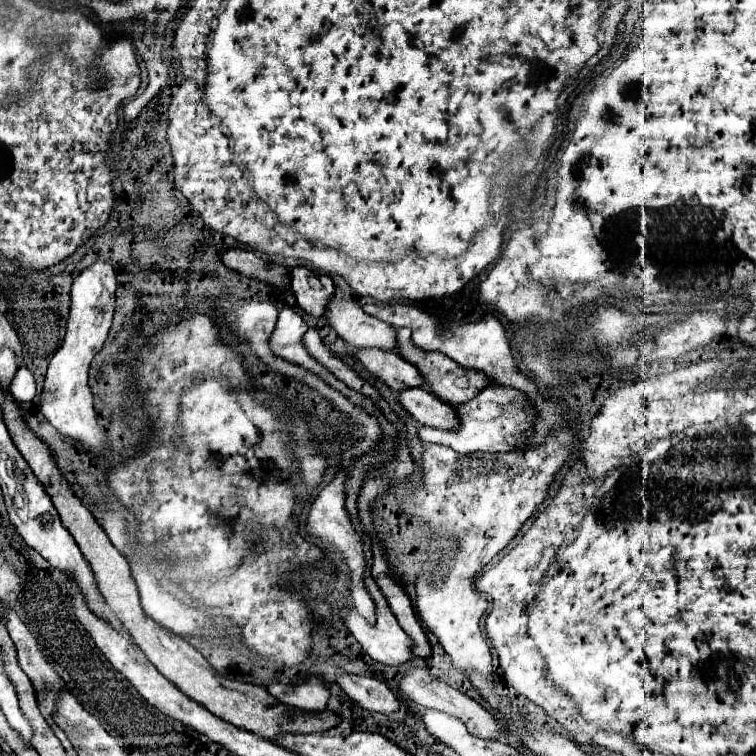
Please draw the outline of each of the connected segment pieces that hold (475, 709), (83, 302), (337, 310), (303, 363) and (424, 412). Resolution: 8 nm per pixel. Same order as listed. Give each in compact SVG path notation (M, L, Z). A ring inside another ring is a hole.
M413 668L409 672L405 672L401 678L399 678L399 690L413 702L417 702L419 706L425 706L425 708L435 708L435 710L441 710L441 712L447 712L455 718L459 718L467 730L471 734L475 734L477 738L485 738L485 740L491 740L491 738L499 738L507 732L507 726L503 722L497 722L493 718L491 712L487 712L481 704L477 704L473 698L467 698L465 694L461 694L459 690L451 688L449 684L437 680L435 676L429 674L427 668Z
M97 260L85 268L71 286L71 312L67 320L67 336L63 346L51 358L41 392L41 412L63 436L69 436L85 446L93 456L101 456L107 448L107 434L97 422L93 410L93 394L87 384L87 370L93 356L101 350L115 312L115 272L107 260Z
M335 294L335 298L329 298L327 302L323 318L339 334L339 338L353 346L377 346L383 350L395 348L395 328L375 316L365 314L355 300Z
M283 308L279 312L275 330L269 338L271 352L279 358L285 358L287 362L293 362L293 364L313 372L315 376L323 378L325 384L329 384L331 388L341 392L349 402L353 402L355 406L365 408L367 412L373 412L373 402L369 398L365 398L363 394L347 388L343 382L333 378L333 374L329 374L329 370L325 370L321 364L317 366L317 362L305 352L305 348L301 346L301 338L303 338L305 332L307 332L307 324L301 320L301 316L297 316L291 308Z
M407 388L397 394L397 402L419 422L433 428L453 430L457 426L457 416L453 414L453 406L439 402L433 394L423 388Z

